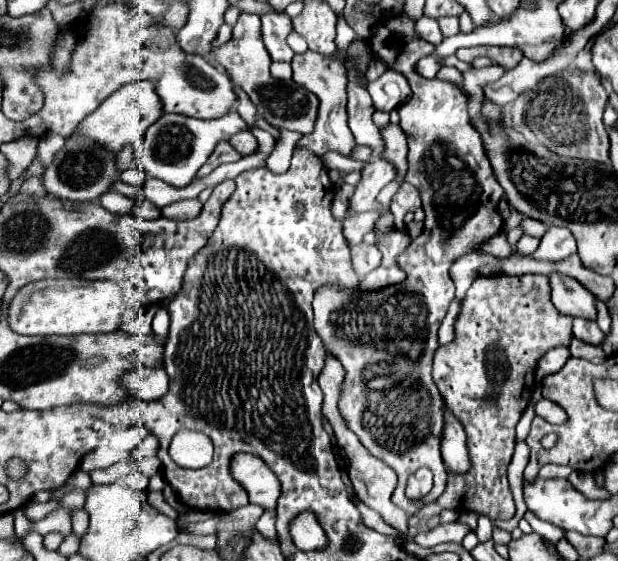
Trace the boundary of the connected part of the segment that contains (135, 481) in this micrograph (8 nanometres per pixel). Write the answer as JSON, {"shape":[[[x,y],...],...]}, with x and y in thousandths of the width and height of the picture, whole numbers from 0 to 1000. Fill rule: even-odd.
{"shape":[[[215,840],[215,843],[209,843],[209,847],[199,854],[199,861],[202,861],[202,865],[209,865],[209,868],[215,868],[215,872],[238,875],[238,861],[241,861],[241,854],[238,854],[231,843]]]}

